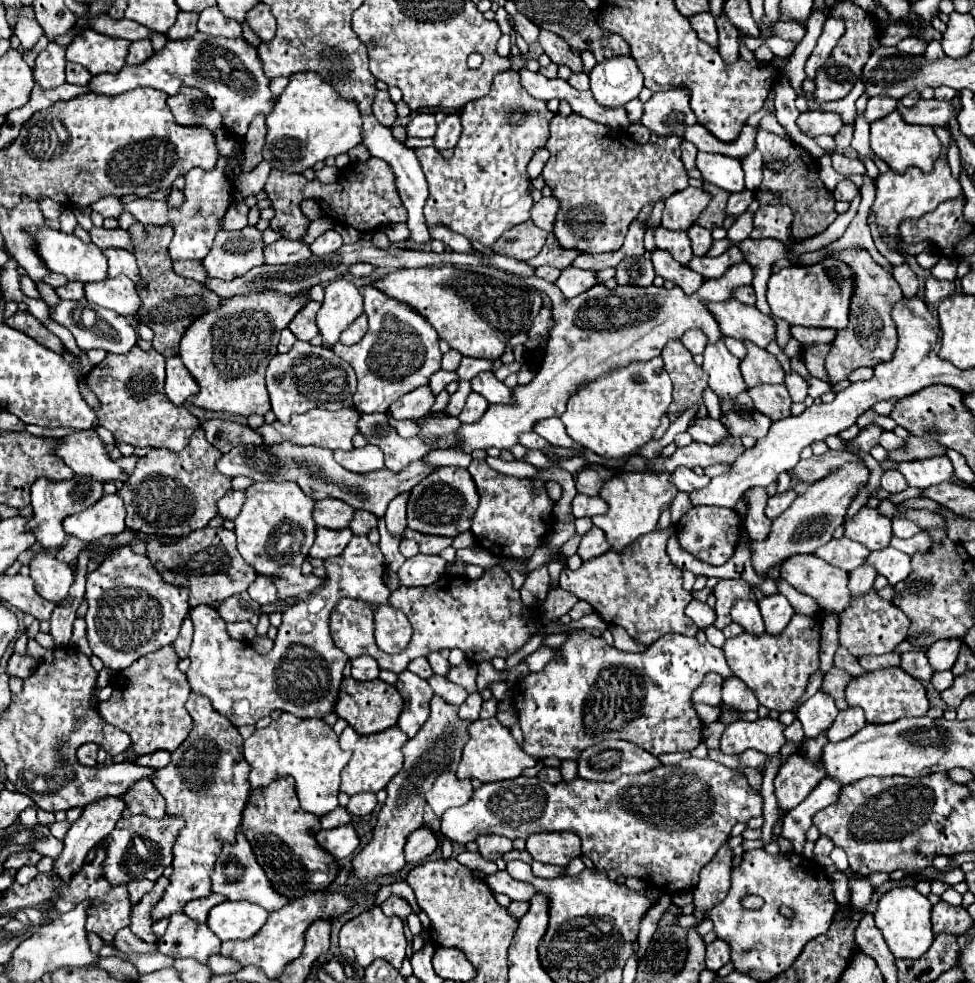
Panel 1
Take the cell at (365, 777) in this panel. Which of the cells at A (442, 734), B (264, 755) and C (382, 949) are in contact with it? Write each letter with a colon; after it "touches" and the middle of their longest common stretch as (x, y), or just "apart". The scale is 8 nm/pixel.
A: touches (402, 764)
B: touches (346, 764)
C: apart

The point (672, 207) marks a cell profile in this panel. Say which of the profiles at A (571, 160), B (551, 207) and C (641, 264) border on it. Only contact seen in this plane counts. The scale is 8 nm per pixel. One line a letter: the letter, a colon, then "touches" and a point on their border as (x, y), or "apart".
A: touches (677, 191)
B: apart
C: apart

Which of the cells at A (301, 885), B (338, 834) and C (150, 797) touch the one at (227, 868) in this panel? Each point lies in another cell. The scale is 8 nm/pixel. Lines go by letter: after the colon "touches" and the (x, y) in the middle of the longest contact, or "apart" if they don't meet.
A: touches (262, 866)
B: apart
C: apart

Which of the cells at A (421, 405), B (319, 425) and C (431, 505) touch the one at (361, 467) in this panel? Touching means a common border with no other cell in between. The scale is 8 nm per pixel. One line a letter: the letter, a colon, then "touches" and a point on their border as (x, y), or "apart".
A: apart
B: touches (343, 449)
C: apart

